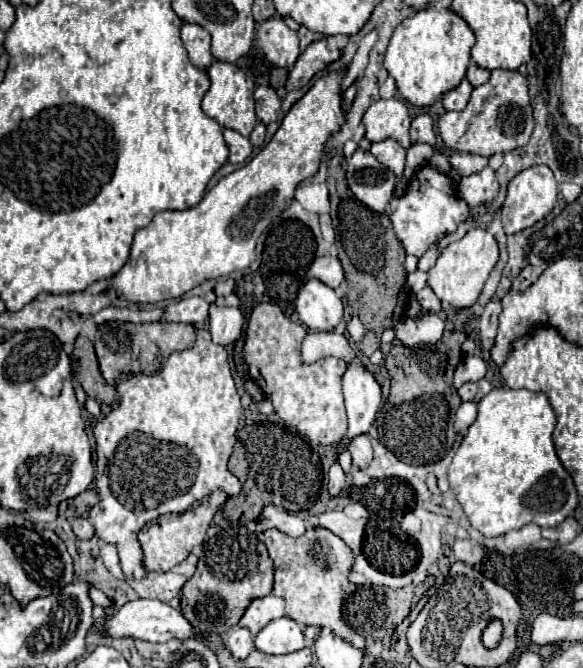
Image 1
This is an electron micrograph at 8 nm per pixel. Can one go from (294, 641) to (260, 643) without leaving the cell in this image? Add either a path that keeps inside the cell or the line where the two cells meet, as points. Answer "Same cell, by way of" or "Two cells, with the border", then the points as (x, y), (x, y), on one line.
Same cell, by way of (278, 634)

